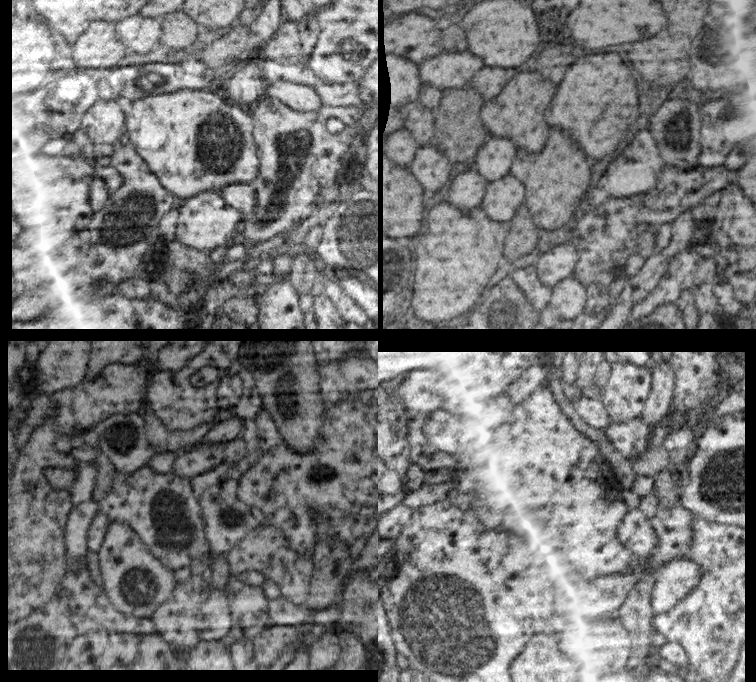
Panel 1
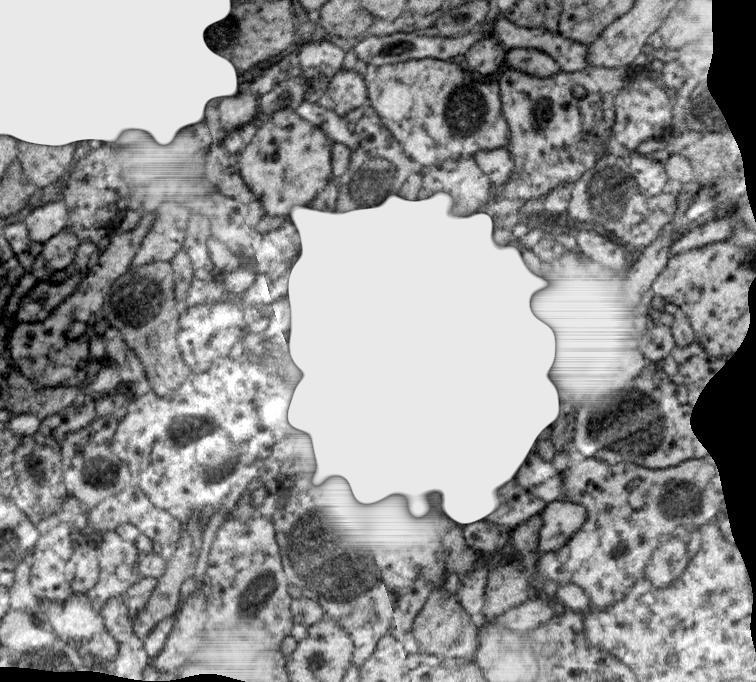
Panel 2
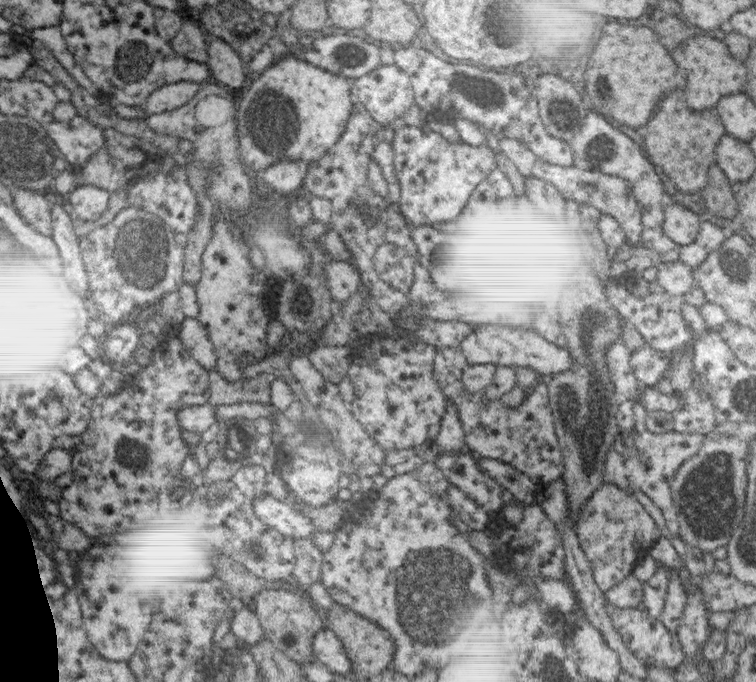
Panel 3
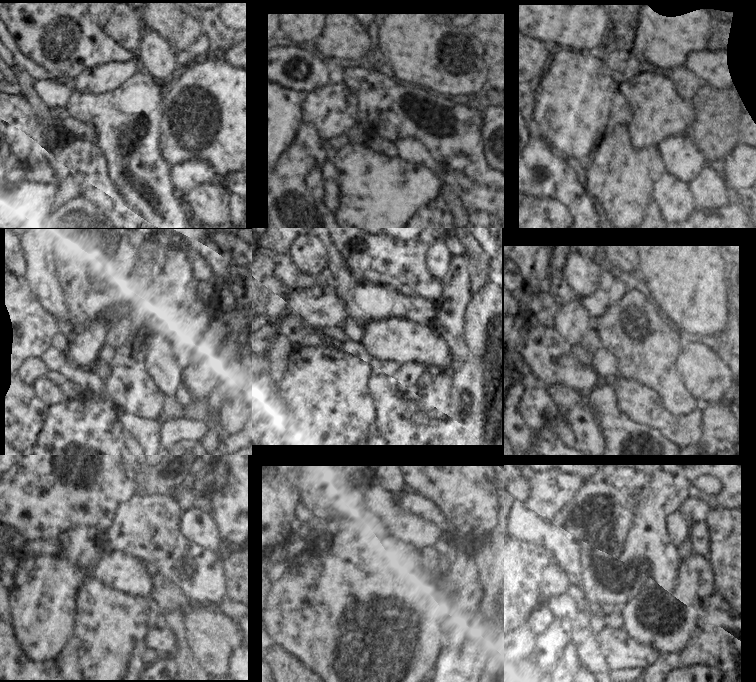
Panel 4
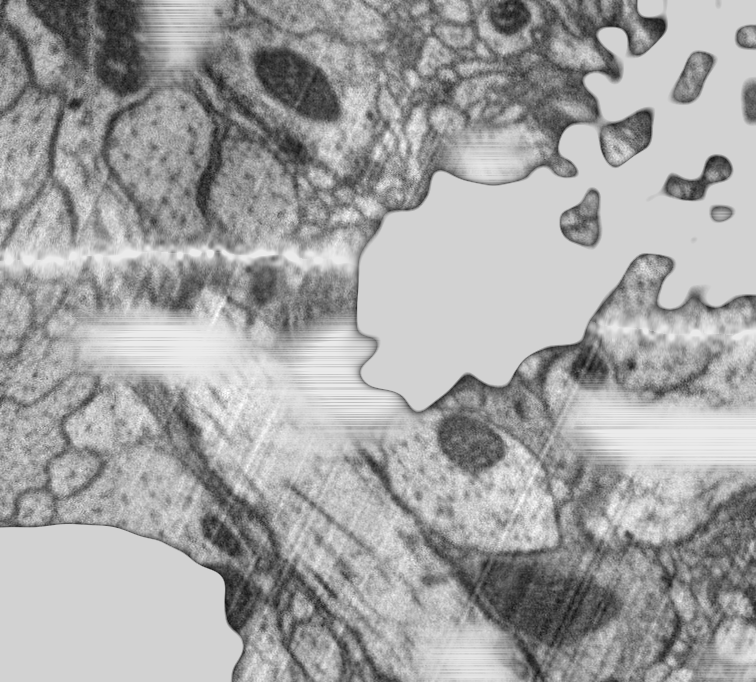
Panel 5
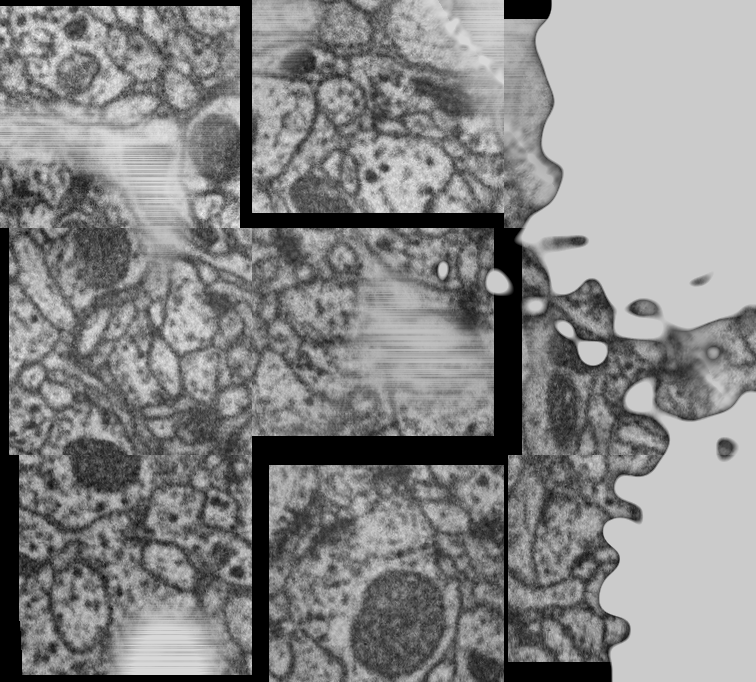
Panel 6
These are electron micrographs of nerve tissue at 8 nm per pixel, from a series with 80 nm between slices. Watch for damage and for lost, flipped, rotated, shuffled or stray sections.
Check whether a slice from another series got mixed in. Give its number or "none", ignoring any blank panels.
5

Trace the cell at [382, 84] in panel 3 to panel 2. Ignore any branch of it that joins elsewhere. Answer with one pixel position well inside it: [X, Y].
[347, 91]

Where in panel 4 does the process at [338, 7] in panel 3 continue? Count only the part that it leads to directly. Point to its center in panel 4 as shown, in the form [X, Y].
[303, 24]

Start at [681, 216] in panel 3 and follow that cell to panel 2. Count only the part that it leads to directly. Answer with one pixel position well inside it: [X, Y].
[42, 224]

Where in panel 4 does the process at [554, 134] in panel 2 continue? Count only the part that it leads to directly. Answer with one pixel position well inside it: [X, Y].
[128, 122]

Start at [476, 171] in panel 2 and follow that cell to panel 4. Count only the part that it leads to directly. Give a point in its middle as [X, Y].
[211, 204]

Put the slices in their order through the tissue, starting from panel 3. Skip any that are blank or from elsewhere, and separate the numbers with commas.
3, 4, 6, 1, 2

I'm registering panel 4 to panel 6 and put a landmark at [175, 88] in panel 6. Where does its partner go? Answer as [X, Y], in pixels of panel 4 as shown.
[157, 59]

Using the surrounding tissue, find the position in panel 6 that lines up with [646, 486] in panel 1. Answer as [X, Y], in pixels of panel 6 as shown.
[197, 464]

